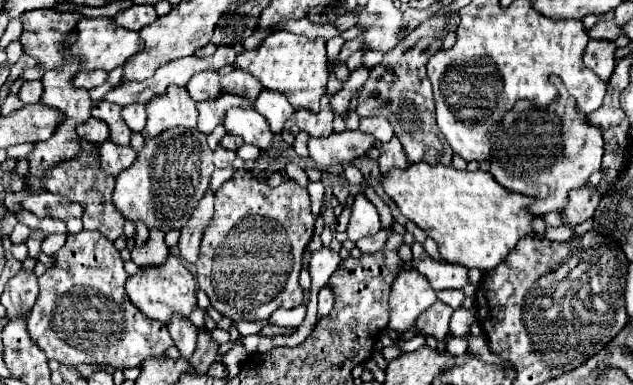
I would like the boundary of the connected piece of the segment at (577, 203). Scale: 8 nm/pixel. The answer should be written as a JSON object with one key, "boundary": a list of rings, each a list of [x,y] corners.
{"boundary":[[[581,186],[579,190],[571,190],[567,206],[561,210],[563,226],[575,228],[577,224],[593,218],[595,208],[599,206],[599,192],[595,186]]]}

